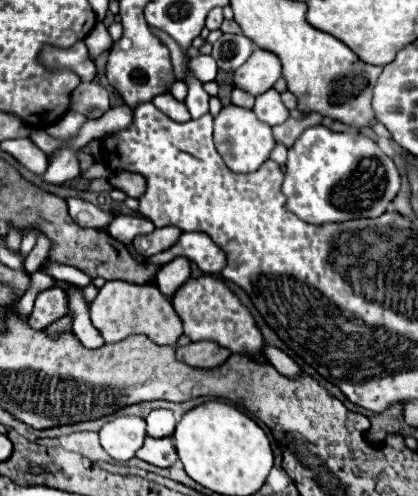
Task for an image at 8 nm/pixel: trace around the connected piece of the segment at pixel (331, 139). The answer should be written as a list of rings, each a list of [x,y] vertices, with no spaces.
[[[314,126],[302,132],[296,144],[288,150],[286,162],[286,180],[282,192],[286,194],[290,212],[310,224],[326,224],[326,222],[346,222],[354,218],[376,218],[382,216],[394,196],[400,190],[400,172],[396,164],[378,148],[362,132],[332,132],[324,126]]]

